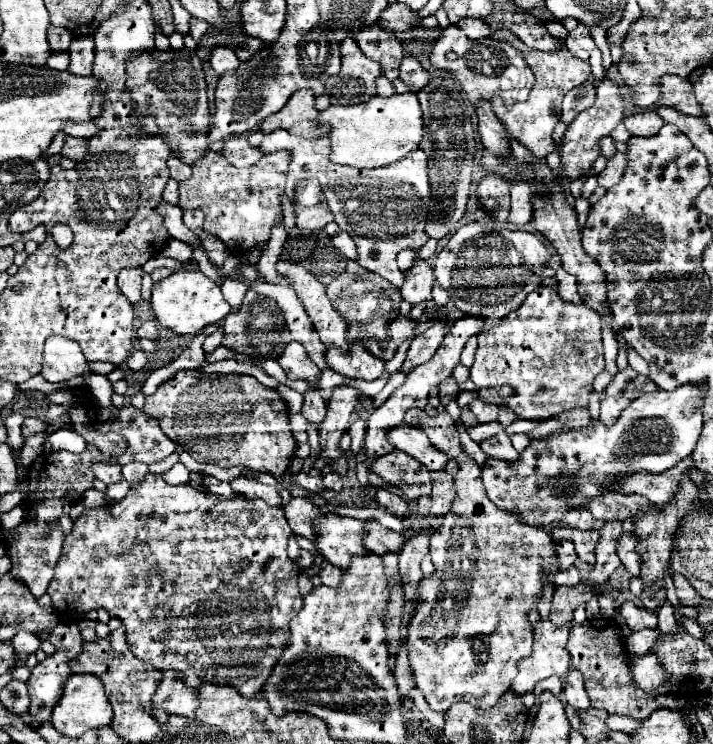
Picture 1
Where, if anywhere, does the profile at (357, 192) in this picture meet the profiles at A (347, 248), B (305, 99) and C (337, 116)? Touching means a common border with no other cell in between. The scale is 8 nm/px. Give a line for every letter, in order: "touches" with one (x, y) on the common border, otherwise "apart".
A: touches (353, 242)
B: touches (295, 134)
C: touches (358, 167)

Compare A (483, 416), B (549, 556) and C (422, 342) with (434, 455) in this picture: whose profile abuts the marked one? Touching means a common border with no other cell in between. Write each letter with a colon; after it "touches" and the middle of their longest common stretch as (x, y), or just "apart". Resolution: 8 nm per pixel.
A: apart
B: touches (428, 438)
C: apart

